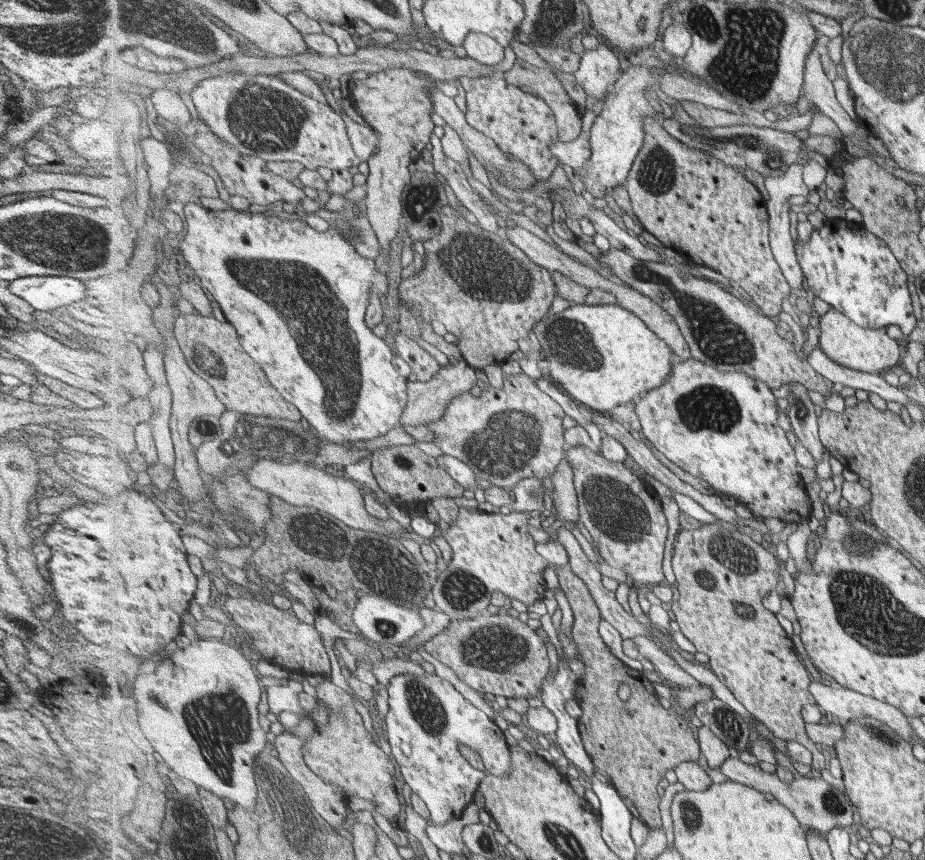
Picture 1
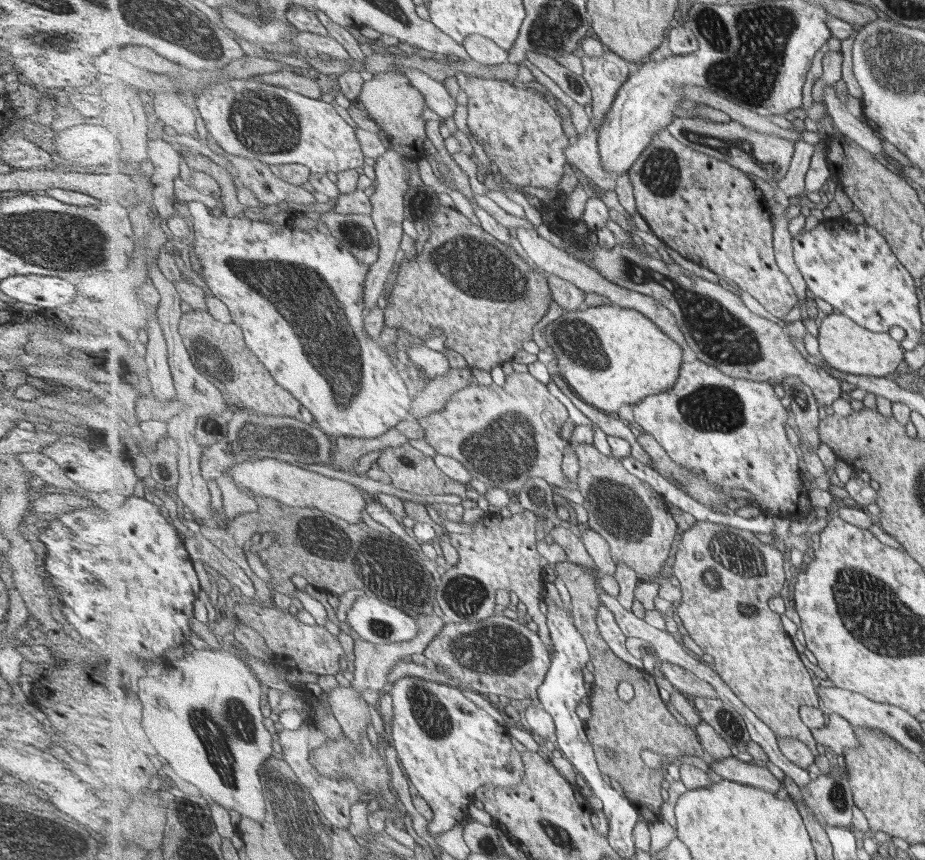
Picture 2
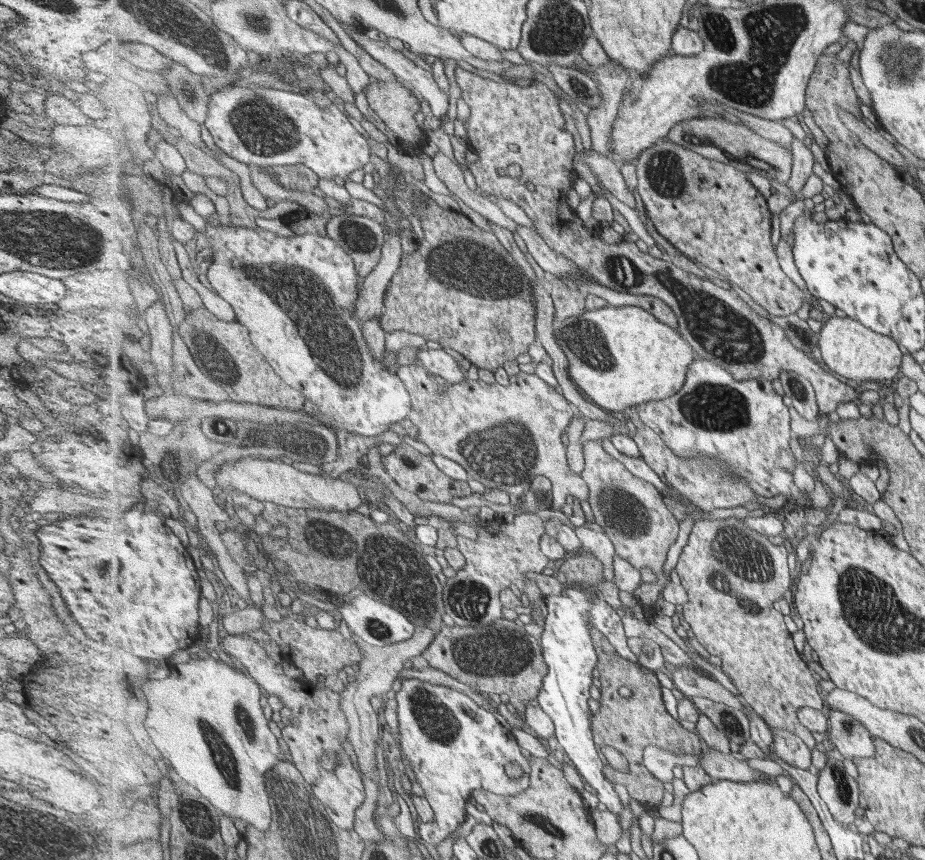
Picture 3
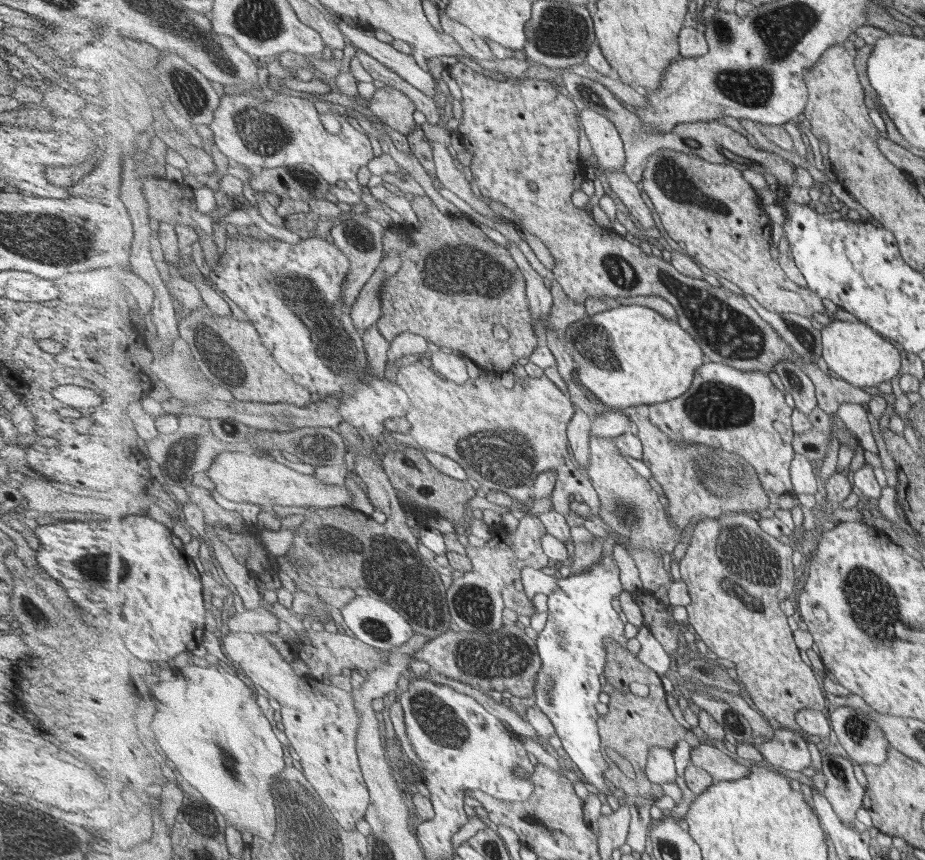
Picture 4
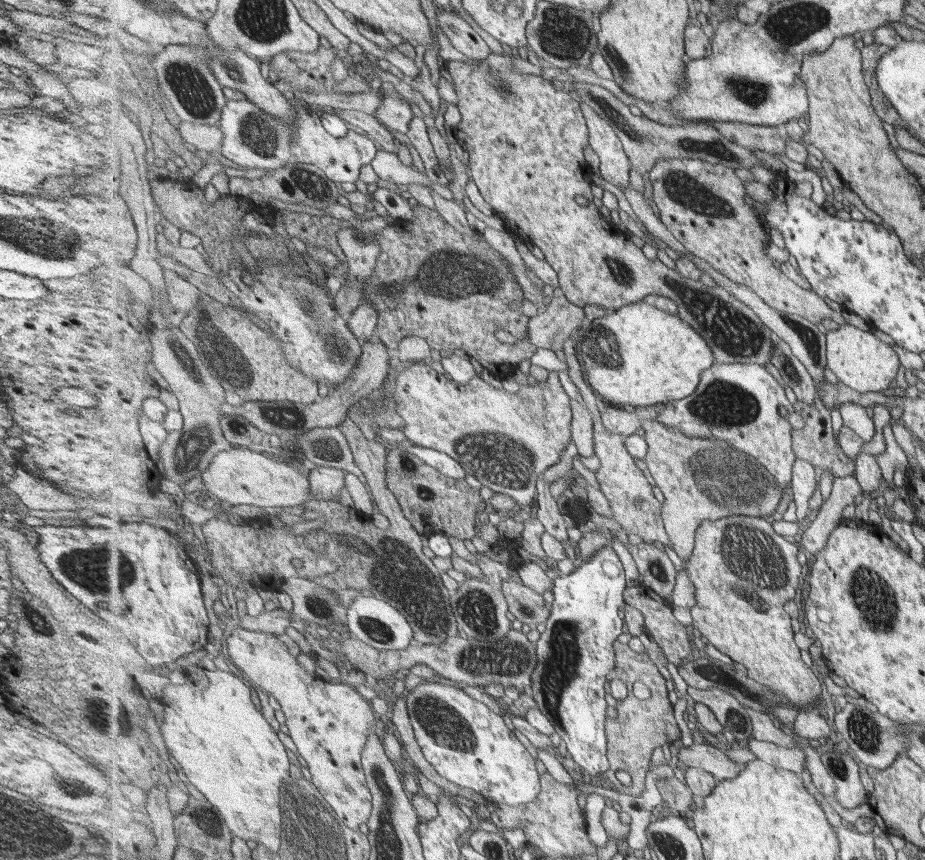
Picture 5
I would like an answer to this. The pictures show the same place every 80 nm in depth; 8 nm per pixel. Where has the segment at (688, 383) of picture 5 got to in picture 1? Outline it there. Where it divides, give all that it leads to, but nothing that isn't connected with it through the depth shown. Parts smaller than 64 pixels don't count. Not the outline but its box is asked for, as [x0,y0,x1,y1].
[534,304,676,413]

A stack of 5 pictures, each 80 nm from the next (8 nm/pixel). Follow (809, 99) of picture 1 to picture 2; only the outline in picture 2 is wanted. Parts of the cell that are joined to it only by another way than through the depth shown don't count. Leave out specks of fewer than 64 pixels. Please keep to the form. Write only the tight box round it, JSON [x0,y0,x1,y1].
[823,86,886,157]

